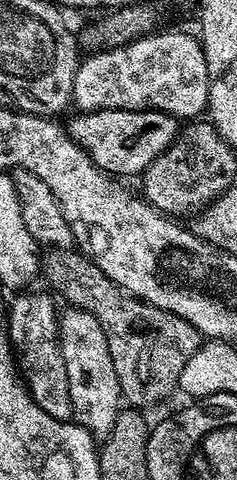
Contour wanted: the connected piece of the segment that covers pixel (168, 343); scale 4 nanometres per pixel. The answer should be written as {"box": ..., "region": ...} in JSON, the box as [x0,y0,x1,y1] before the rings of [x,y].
{"box":[39,247,200,410],"region":[[[49,247],[40,258],[39,275],[42,280],[44,276],[53,293],[61,292],[68,296],[69,305],[83,308],[101,323],[122,397],[133,409],[144,410],[147,404],[166,399],[172,391],[177,391],[183,367],[200,348],[200,331],[166,310],[129,296],[113,280],[106,278],[106,274],[102,274],[87,255],[77,252],[69,248]]]}

